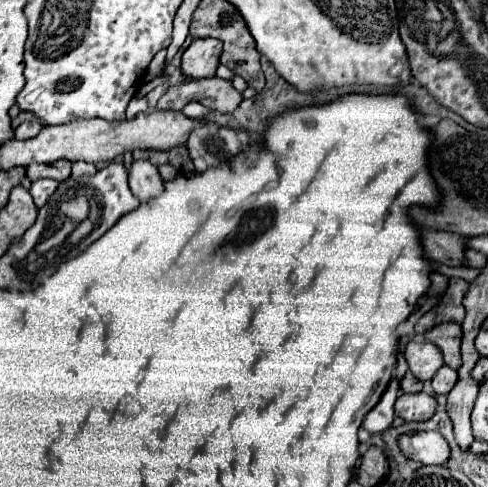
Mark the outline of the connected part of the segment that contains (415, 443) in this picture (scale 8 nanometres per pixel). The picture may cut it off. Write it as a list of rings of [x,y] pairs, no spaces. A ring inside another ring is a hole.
[[[413,432],[397,438],[401,452],[421,464],[445,464],[449,458],[449,444],[439,432]]]

